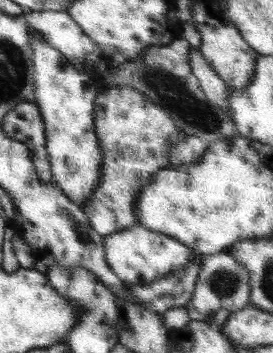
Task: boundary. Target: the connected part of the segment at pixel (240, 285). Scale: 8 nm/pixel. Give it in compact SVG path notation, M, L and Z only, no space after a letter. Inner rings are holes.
M225 250L204 255L203 266L193 291L191 300L185 305L191 320L206 321L217 310L225 308L231 313L241 310L250 304L250 276L243 265L237 263L235 257Z

